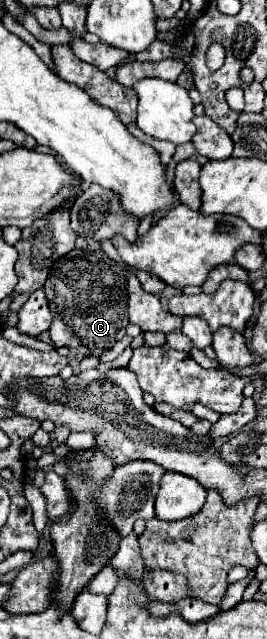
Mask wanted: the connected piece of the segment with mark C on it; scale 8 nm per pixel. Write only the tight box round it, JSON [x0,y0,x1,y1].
[43,247,129,357]

